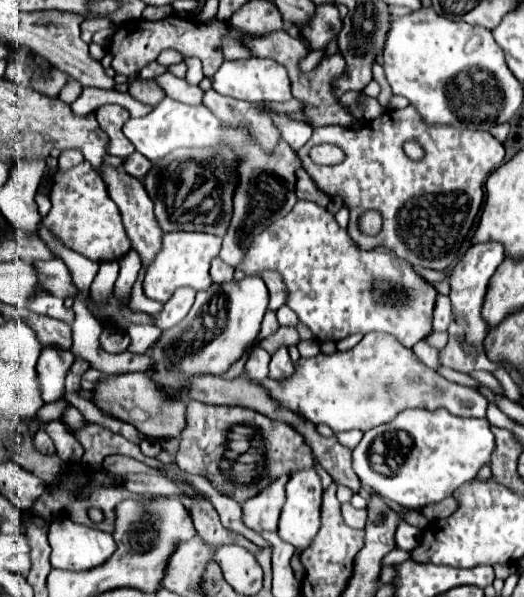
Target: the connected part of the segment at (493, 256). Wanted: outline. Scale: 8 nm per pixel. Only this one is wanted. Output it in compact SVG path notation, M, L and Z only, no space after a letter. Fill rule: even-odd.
M497 241L477 243L473 245L463 259L453 267L451 271L451 303L453 303L453 323L449 327L449 343L445 349L441 349L441 363L445 367L451 367L461 373L471 371L497 371L499 363L491 361L485 353L485 337L489 333L489 325L483 319L483 301L487 293L489 279L493 277L493 271L499 267L499 263L505 259L505 247Z

